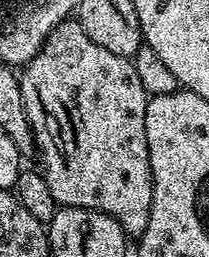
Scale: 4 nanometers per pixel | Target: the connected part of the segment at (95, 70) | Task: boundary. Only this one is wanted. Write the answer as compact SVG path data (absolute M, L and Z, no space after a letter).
M69 19L63 21L44 41L44 46L36 52L31 61L23 66L19 74L20 90L24 100L24 110L36 140L36 153L44 166L42 172L46 179L46 187L50 187L50 195L54 195L57 206L82 207L93 209L99 213L110 215L122 227L125 237L139 239L150 223L150 207L152 206L152 172L148 162L148 144L146 143L146 107L148 106L149 93L142 87L138 79L138 71L134 71L131 60L122 55L114 55L114 51L106 51L106 47L98 47L90 35L80 26L79 20Z

